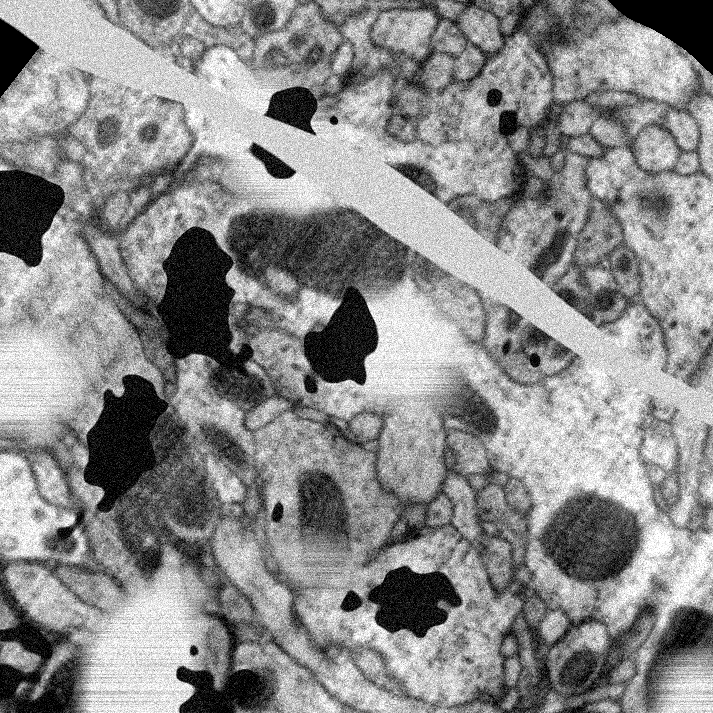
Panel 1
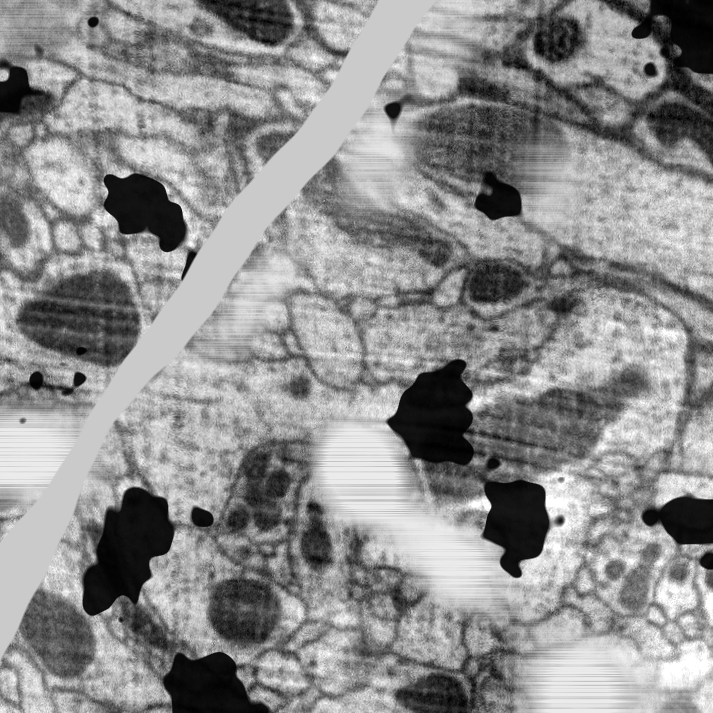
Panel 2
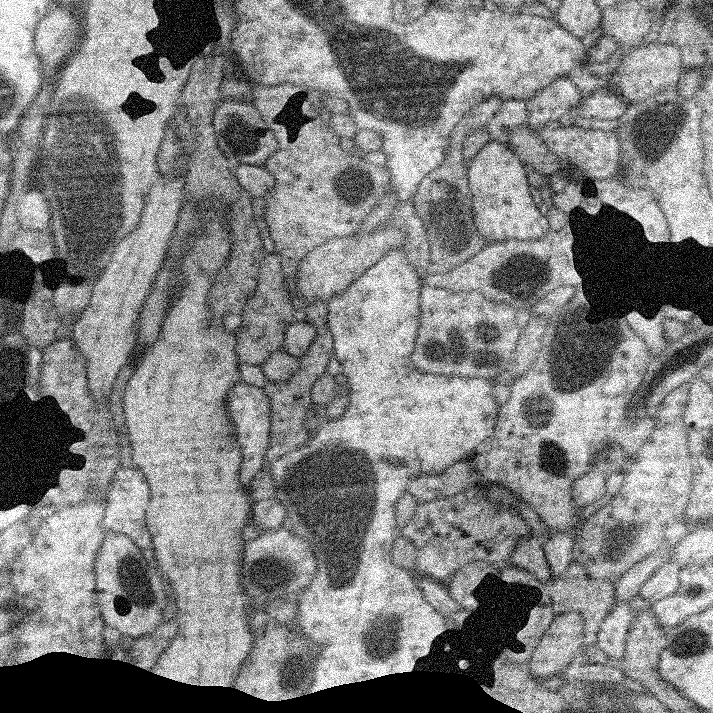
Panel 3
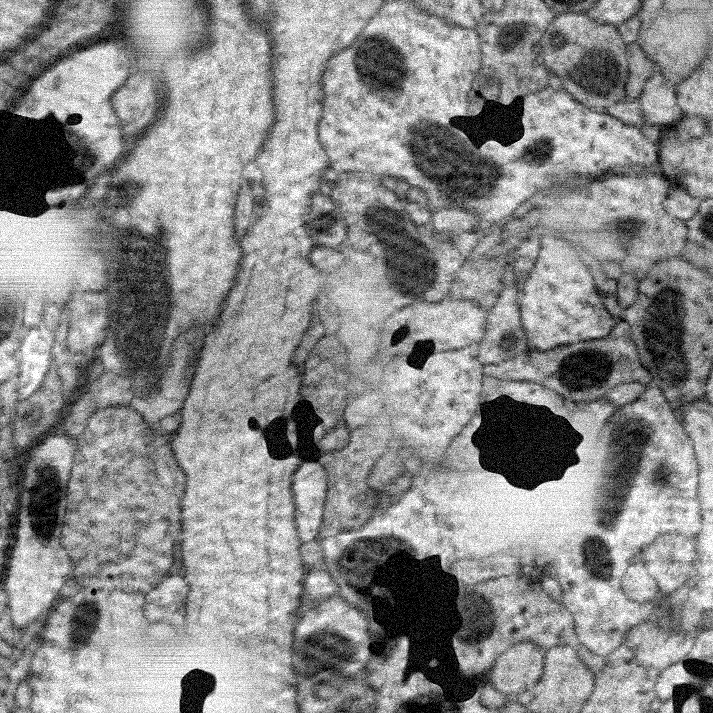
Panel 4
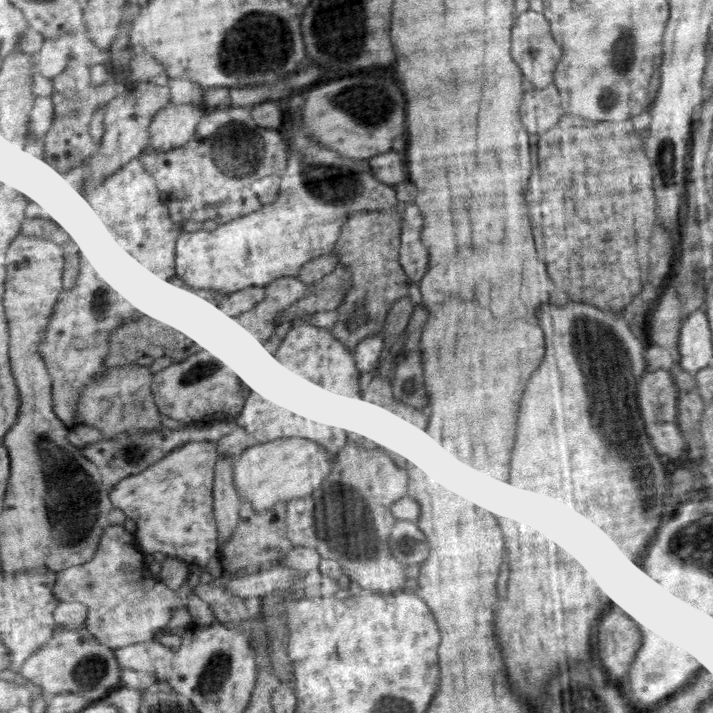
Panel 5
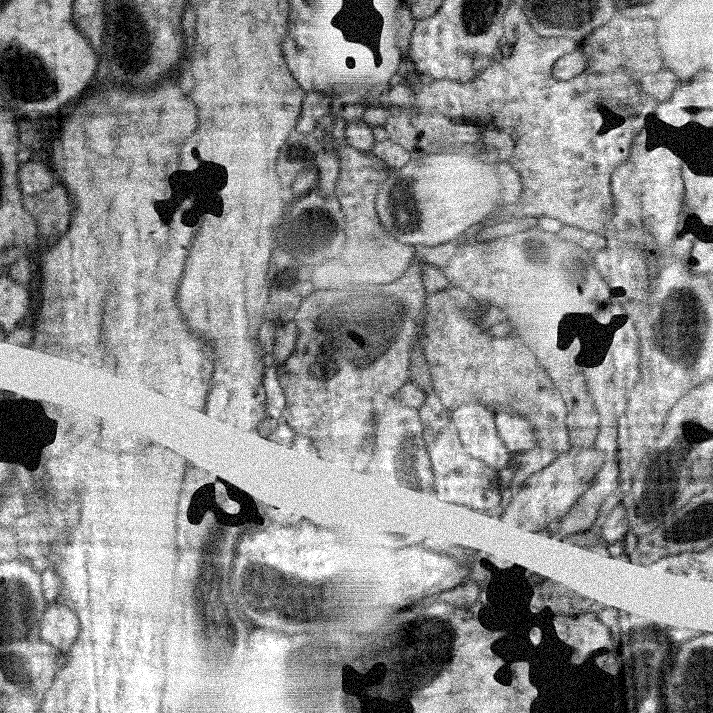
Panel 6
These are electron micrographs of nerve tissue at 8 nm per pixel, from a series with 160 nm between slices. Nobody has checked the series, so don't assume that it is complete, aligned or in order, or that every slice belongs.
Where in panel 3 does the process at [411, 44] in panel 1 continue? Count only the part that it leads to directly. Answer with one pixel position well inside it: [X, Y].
[578, 12]

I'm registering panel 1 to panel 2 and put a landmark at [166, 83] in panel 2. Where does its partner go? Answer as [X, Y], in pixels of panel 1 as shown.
[381, 672]

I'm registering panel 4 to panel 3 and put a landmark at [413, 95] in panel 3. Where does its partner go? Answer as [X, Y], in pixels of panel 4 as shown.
[475, 185]

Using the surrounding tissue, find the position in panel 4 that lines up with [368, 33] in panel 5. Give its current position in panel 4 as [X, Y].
[327, 710]

